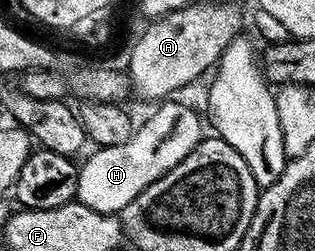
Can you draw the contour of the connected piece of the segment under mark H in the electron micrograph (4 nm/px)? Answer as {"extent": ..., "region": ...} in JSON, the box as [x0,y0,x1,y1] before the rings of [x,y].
{"extent":[82,100,202,216],"region":[[[168,100],[168,103],[165,104],[164,107],[161,108],[160,111],[157,112],[156,115],[153,116],[152,119],[149,120],[148,123],[145,124],[144,127],[141,128],[140,131],[137,129],[135,131],[136,138],[140,141],[140,151],[136,154],[136,146],[132,143],[132,140],[124,140],[119,143],[117,146],[106,146],[100,149],[97,149],[95,152],[96,155],[93,156],[92,159],[89,160],[85,166],[82,166],[82,190],[83,193],[88,193],[88,195],[82,198],[84,205],[92,207],[93,210],[97,210],[99,214],[107,214],[109,216],[119,216],[124,213],[124,210],[130,204],[134,204],[134,200],[138,200],[138,196],[142,196],[142,192],[146,192],[149,188],[150,183],[158,181],[159,178],[165,178],[171,170],[174,168],[178,168],[178,164],[182,164],[186,159],[189,158],[192,154],[196,153],[197,150],[200,149],[202,145],[202,139],[200,139],[200,118],[195,114],[194,111],[191,110],[188,106],[179,106],[176,102],[170,102],[174,100]]]}

